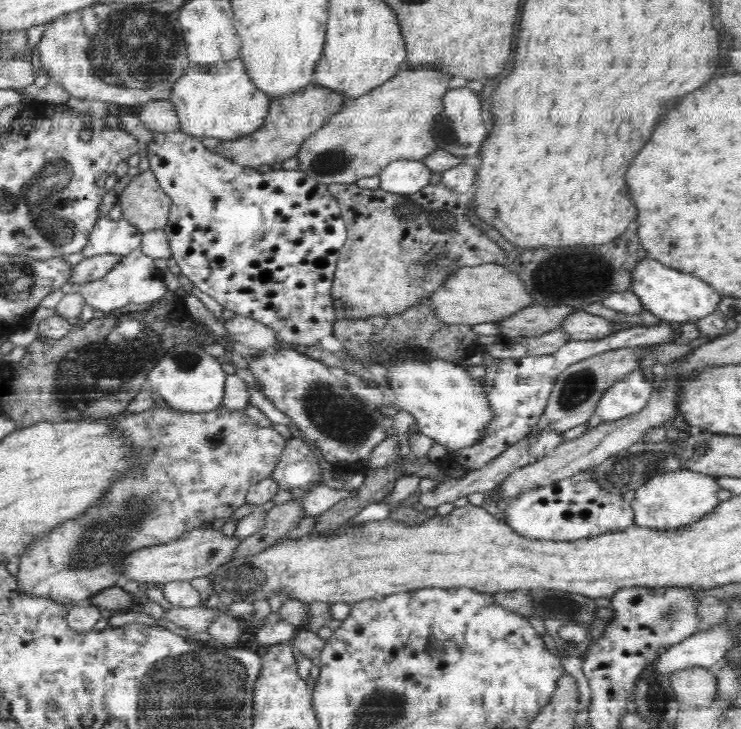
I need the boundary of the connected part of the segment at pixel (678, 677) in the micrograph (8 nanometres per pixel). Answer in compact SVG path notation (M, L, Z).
M684 666L671 673L670 683L678 702L708 706L718 700L717 676L717 667Z

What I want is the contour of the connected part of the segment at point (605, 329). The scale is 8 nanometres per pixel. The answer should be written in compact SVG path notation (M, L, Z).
M580 310L571 314L561 328L569 332L571 340L598 340L618 332L620 325L602 316Z

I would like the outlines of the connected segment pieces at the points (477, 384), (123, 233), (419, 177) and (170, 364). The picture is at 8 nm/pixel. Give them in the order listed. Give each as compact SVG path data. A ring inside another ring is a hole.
M443 360L402 363L395 368L388 372L387 376L397 398L396 403L415 417L423 434L443 444L452 453L477 445L487 437L487 428L495 421L497 414L488 398L487 387L483 385L482 379L470 374L462 365Z
M100 216L81 252L86 257L106 252L127 255L131 250L139 248L142 233L135 224L124 218L112 220L109 216Z
M400 159L386 165L379 174L380 188L391 193L412 194L430 184L432 173L422 160Z
M183 344L170 349L152 369L146 388L159 393L167 404L178 410L209 413L223 406L227 376L216 357L206 353L202 347Z

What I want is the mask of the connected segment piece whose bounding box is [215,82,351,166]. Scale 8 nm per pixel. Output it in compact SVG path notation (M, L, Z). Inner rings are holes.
M316 82L309 83L294 92L286 92L271 102L271 109L265 118L264 126L236 140L222 141L215 152L244 166L282 163L296 157L307 138L320 130L331 116L342 109L344 103L350 99L351 97L345 92L320 86Z

